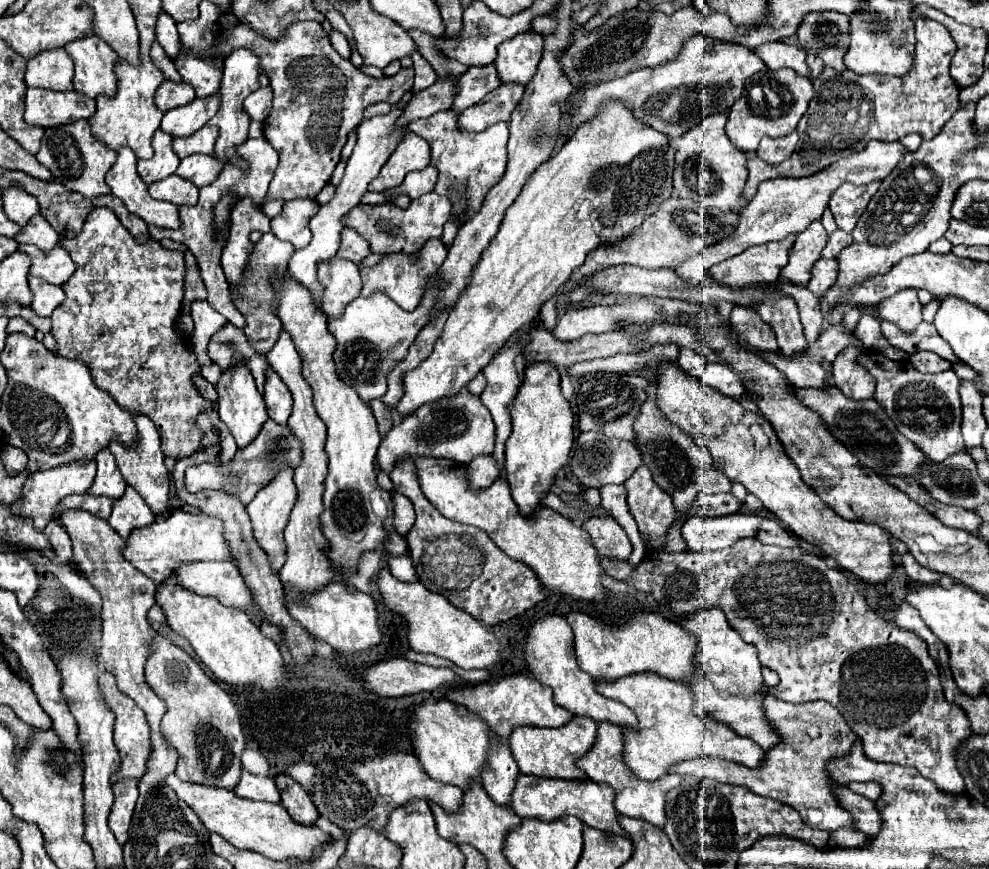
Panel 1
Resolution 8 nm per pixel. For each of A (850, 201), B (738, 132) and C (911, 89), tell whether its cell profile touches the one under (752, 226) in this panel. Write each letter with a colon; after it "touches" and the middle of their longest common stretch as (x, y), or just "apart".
A: touches (851, 183)
B: apart
C: touches (822, 167)

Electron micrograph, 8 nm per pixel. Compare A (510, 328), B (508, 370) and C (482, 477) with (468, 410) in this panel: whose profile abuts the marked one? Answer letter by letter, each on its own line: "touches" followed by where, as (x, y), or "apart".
A: touches (431, 402)
B: touches (492, 420)
C: touches (479, 455)

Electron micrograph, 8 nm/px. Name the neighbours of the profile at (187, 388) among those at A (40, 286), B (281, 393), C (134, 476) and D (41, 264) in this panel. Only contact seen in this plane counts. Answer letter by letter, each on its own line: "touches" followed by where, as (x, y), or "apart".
A: touches (61, 302)
B: apart
C: touches (155, 429)
D: touches (71, 259)

